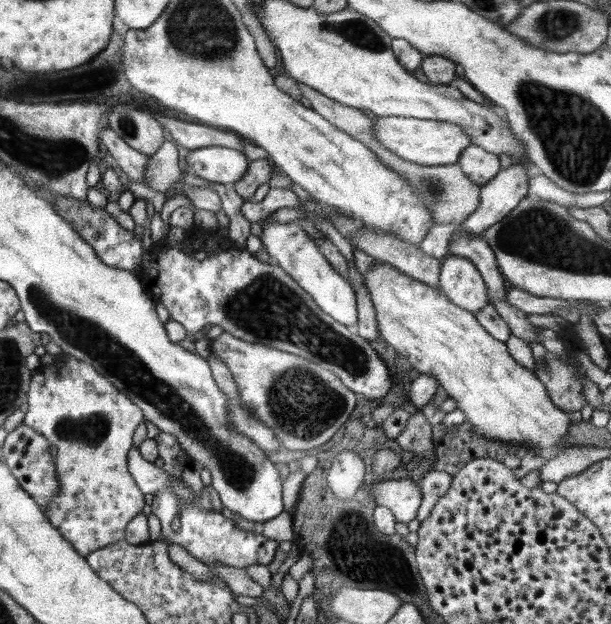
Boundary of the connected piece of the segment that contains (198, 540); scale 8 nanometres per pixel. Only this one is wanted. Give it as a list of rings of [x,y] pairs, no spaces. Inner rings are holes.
[[[173,490],[159,491],[152,499],[152,514],[160,519],[162,524],[163,541],[168,544],[180,544],[184,550],[188,550],[194,558],[198,558],[209,567],[213,568],[218,563],[226,563],[230,567],[244,568],[250,565],[270,564],[278,550],[279,542],[266,538],[257,529],[248,532],[236,526],[235,522],[223,516],[221,513],[210,513],[201,510],[196,504],[178,504],[178,498],[174,497]]]

